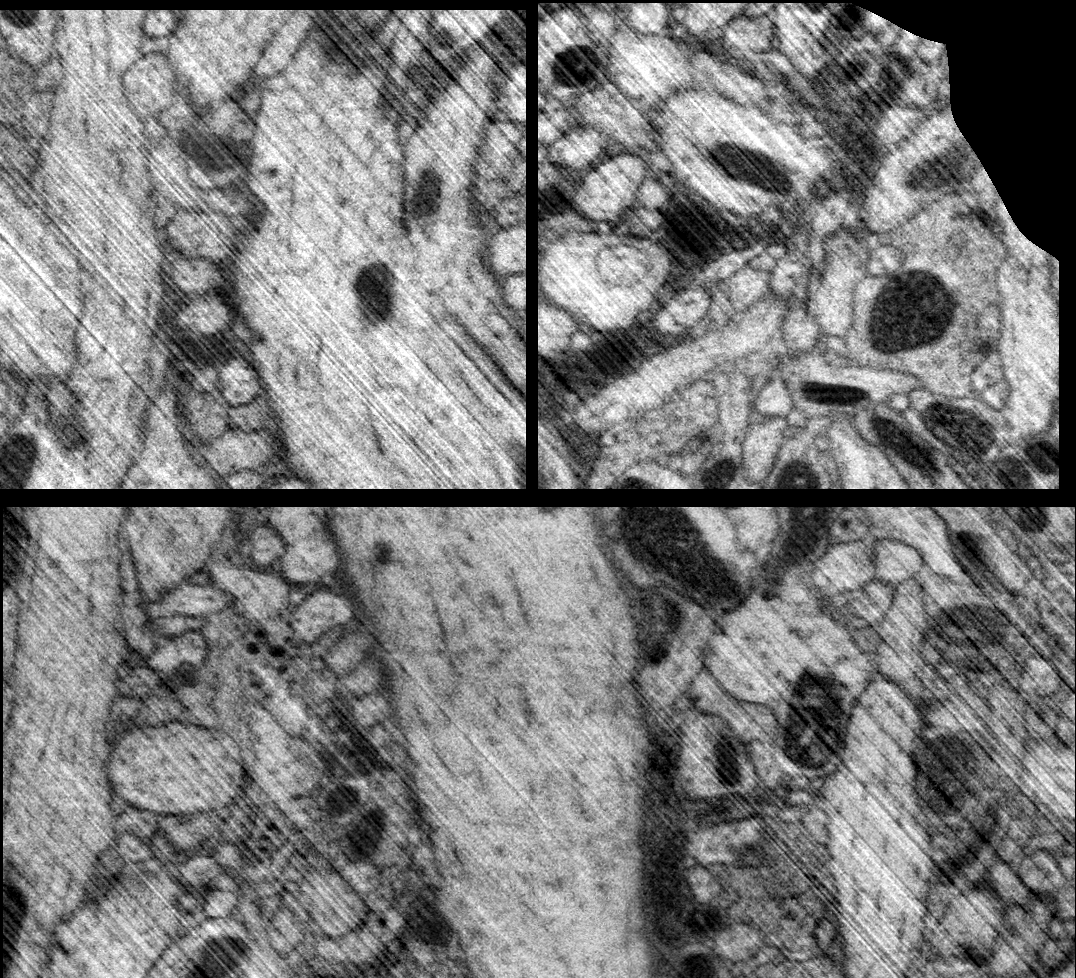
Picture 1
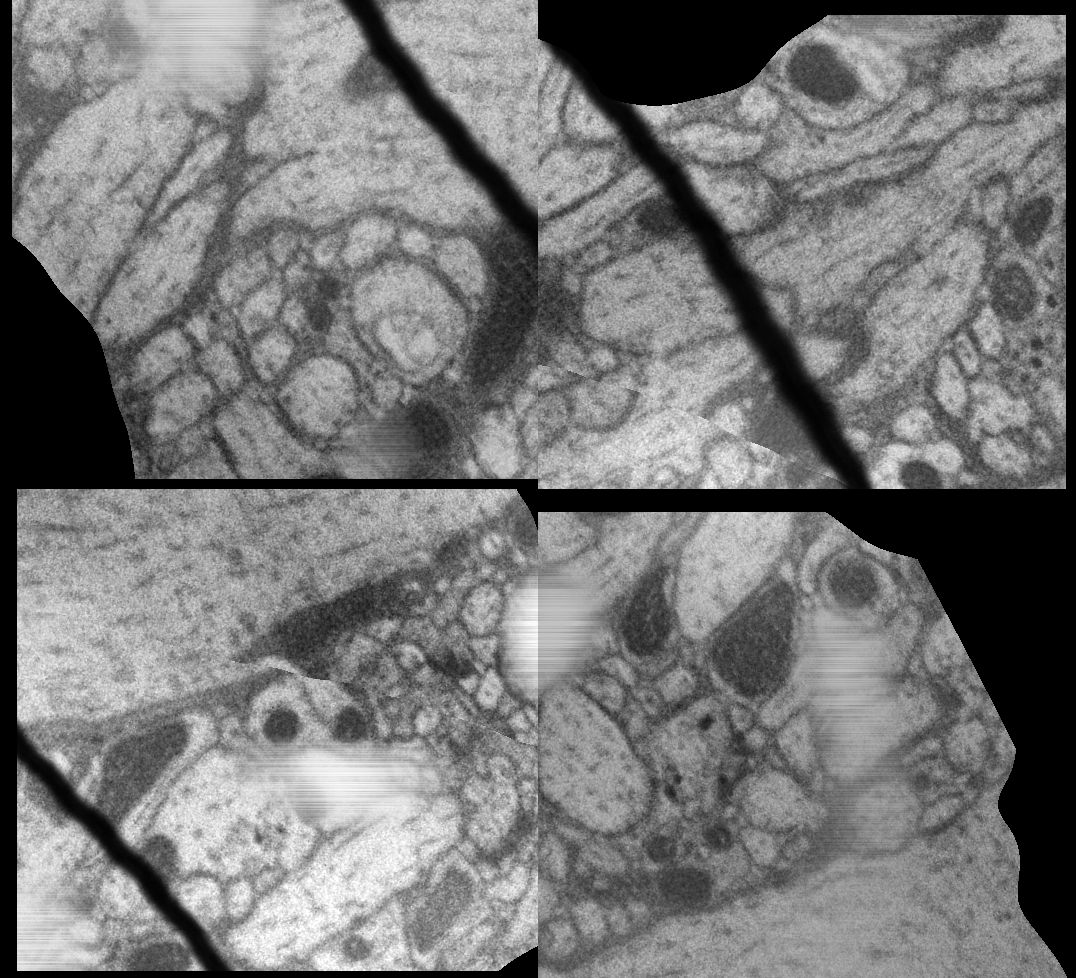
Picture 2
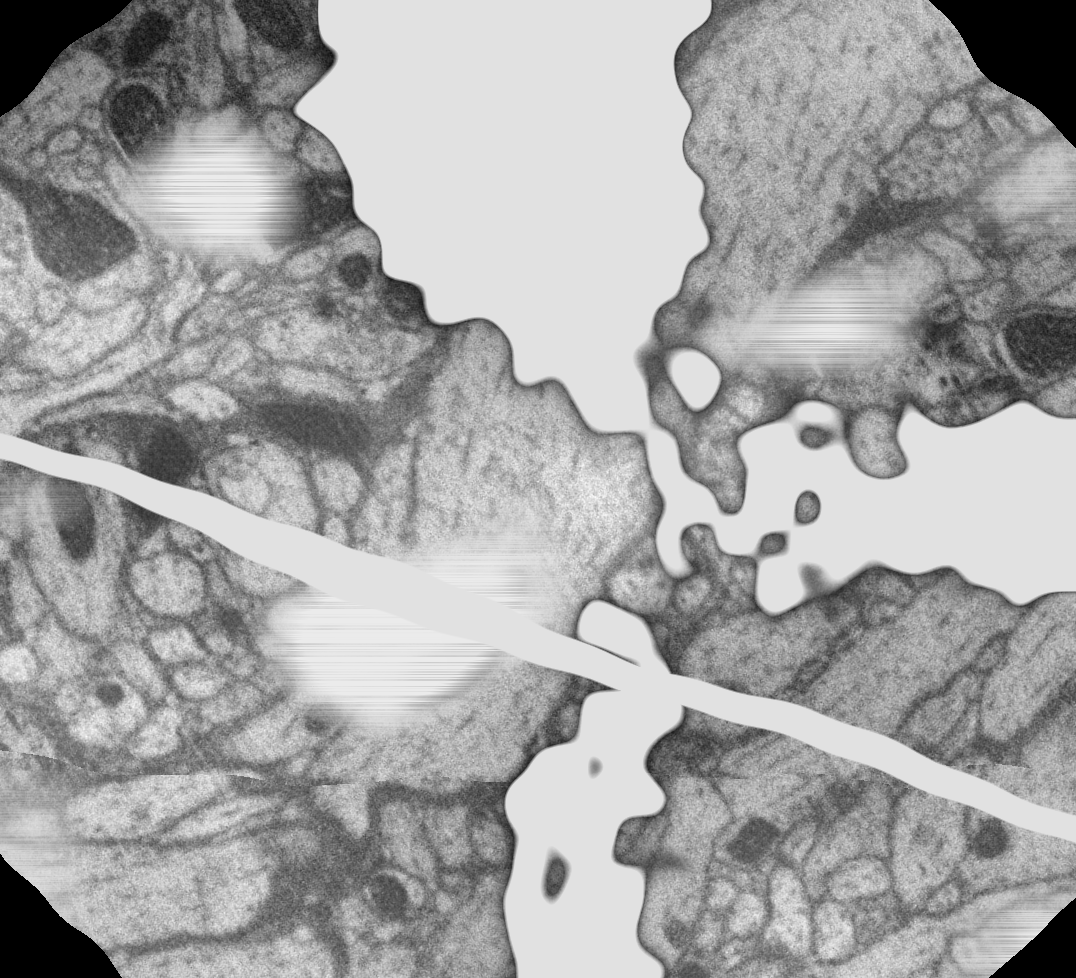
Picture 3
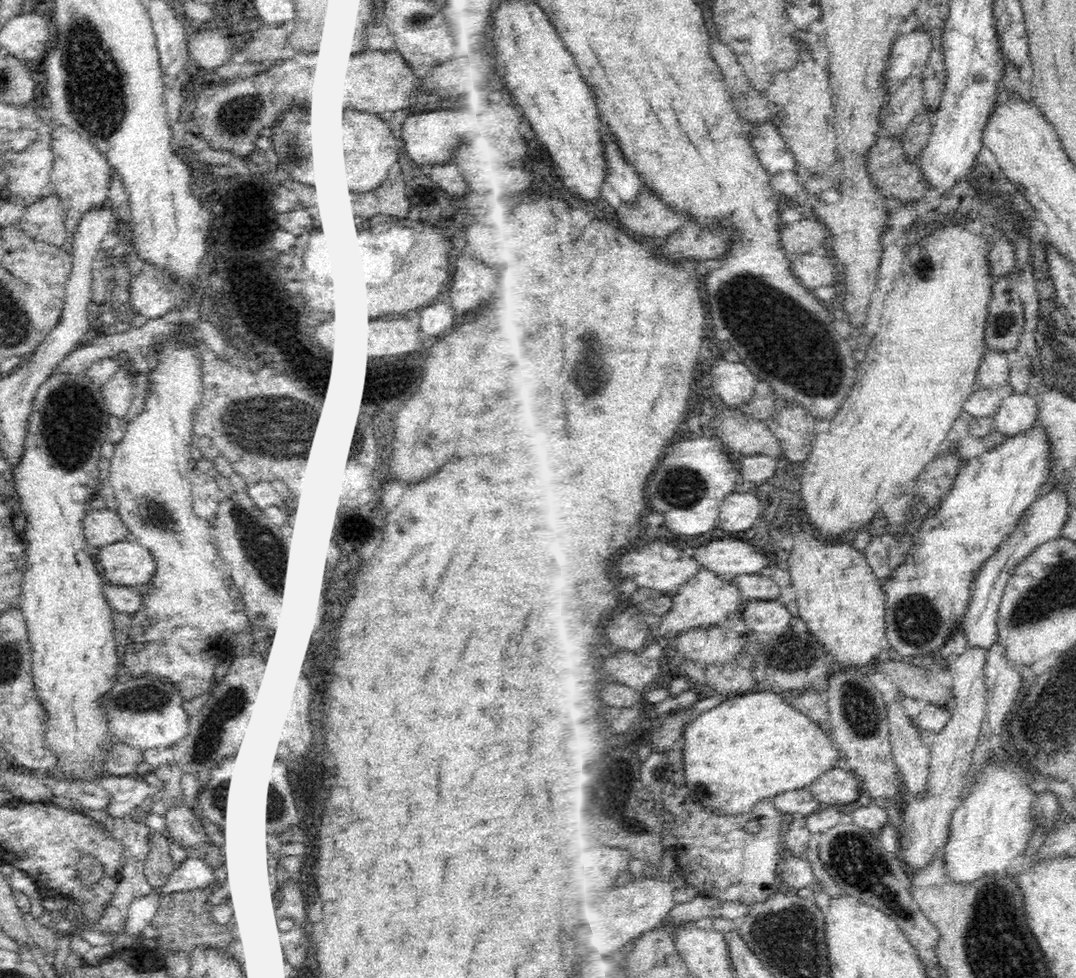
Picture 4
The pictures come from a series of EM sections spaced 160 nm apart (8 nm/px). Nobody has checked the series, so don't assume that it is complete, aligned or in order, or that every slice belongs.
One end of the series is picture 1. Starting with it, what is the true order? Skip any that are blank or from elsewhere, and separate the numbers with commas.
1, 3, 2, 4

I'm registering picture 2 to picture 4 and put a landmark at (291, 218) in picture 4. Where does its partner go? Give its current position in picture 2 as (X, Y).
(391, 395)

